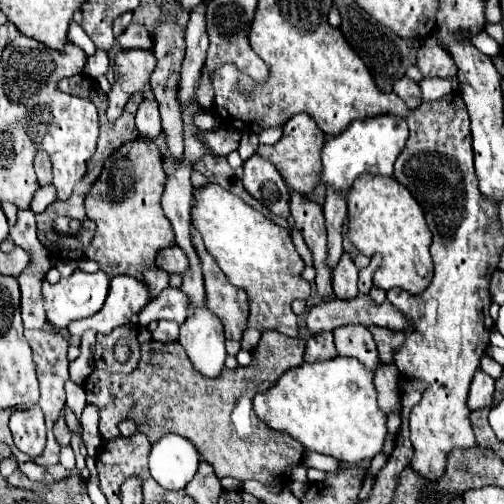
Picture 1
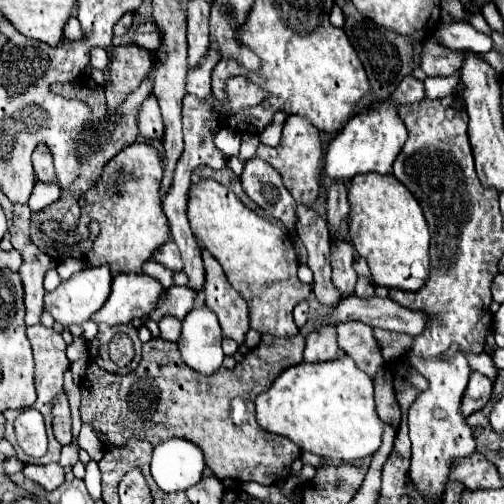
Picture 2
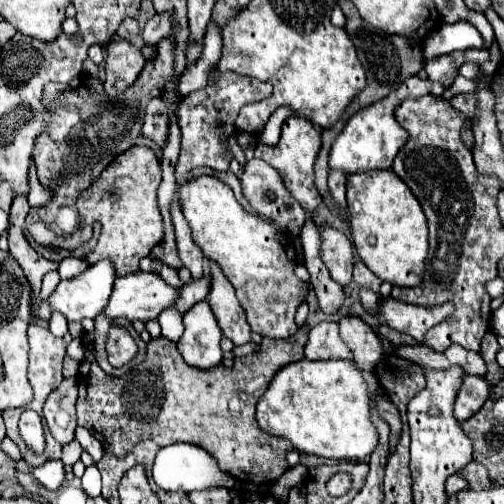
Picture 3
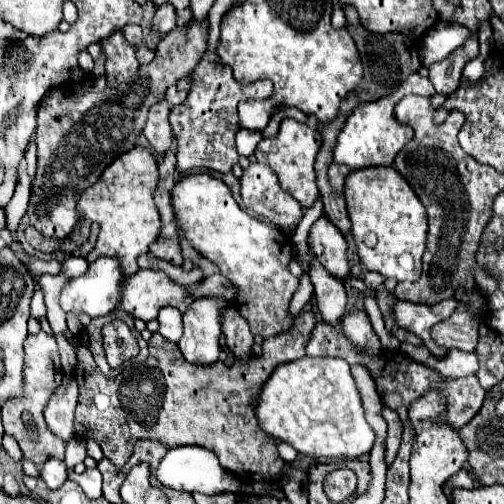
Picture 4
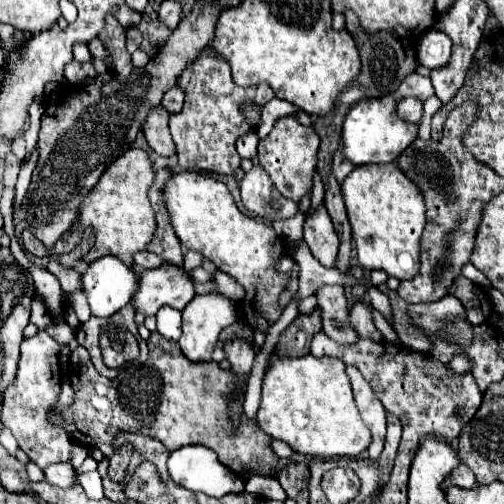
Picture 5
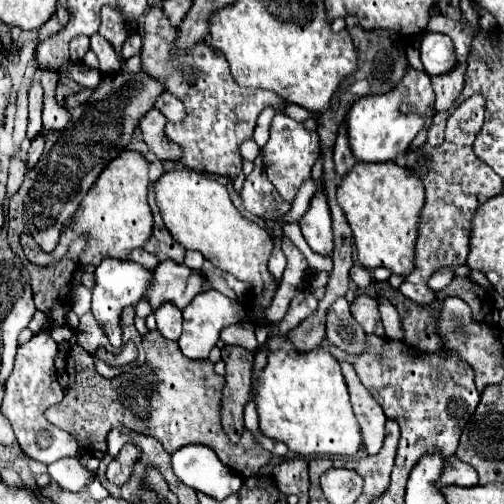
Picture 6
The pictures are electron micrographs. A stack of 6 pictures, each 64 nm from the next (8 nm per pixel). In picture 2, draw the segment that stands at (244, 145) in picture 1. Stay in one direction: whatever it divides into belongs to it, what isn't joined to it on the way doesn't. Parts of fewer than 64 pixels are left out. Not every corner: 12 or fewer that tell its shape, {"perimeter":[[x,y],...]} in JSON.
{"perimeter":[[242,134],[240,160],[246,162],[256,154],[260,140],[254,134]]}

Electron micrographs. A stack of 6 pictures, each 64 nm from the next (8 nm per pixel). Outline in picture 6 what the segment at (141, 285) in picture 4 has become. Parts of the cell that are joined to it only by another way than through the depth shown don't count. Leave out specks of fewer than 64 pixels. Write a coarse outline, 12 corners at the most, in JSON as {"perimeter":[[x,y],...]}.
{"perimeter":[[160,262],[142,300],[182,310],[202,292],[200,270]]}

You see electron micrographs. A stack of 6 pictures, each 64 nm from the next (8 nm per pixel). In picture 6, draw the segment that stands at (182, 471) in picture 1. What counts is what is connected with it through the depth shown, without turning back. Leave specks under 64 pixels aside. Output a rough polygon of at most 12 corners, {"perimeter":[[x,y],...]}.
{"perimeter":[[184,446],[172,468],[192,490],[224,500],[242,488],[208,446]]}

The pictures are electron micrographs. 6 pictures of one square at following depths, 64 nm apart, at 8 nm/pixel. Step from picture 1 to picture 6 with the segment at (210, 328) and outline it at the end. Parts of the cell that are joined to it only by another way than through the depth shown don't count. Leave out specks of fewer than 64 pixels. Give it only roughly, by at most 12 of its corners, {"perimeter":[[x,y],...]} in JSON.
{"perimeter":[[216,290],[184,310],[184,356],[206,360],[244,308]]}

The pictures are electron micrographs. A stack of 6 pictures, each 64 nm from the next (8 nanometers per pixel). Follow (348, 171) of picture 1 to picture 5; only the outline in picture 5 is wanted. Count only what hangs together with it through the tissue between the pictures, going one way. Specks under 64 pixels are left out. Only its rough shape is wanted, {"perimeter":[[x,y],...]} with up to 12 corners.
{"perimeter":[[412,72],[396,92],[362,100],[342,126],[354,166],[390,164],[418,128],[396,116],[406,96],[434,96]]}

